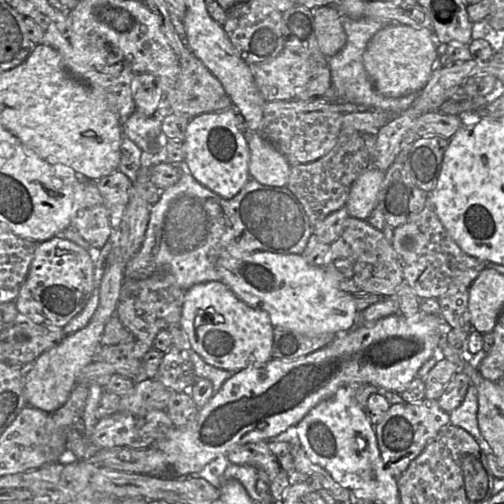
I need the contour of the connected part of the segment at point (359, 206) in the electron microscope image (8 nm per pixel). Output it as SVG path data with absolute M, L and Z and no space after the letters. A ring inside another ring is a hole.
M371 164L354 181L346 203L352 218L366 221L373 209L378 206L378 196L384 177L385 171Z

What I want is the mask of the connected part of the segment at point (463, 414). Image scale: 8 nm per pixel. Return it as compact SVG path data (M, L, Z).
M471 384L462 403L449 412L449 424L460 427L471 434L478 442L485 454L493 452L488 443L482 437L477 421L478 393Z

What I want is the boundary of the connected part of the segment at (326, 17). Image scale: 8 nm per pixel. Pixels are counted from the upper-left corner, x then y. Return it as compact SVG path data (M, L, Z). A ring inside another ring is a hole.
M326 5L314 9L313 17L319 48L326 57L332 57L346 43L346 33L342 25L342 14L336 5Z

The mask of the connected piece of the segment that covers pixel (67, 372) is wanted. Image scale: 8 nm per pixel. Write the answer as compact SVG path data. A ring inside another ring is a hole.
M119 228L111 233L112 249L106 261L104 276L100 286L99 304L89 324L67 335L56 347L42 353L25 370L25 398L27 405L52 414L68 400L72 389L77 384L81 371L92 363L102 347L101 338L107 322L116 315L120 292L125 280L124 258L120 251Z

